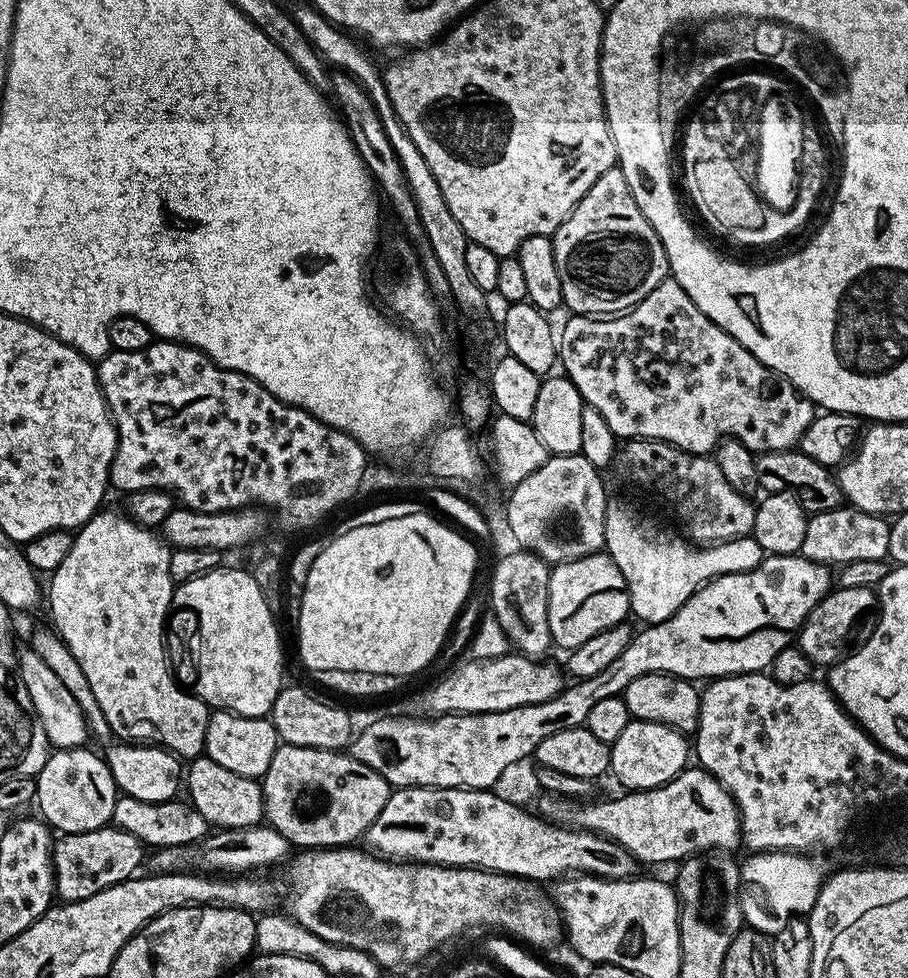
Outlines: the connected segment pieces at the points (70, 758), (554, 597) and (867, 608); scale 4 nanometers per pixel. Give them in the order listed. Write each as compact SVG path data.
M87 747L62 748L53 751L48 757L46 766L42 766L40 775L35 777L36 799L35 803L40 804L39 815L57 833L67 834L70 832L89 832L105 827L111 821L114 814L114 806L118 799L118 789L112 772L108 769L108 761L103 755L95 756L92 752L87 752Z
M595 552L574 562L558 564L550 574L548 595L548 621L553 645L571 650L582 646L594 634L623 624L629 619L628 583L622 578L622 570L604 552Z
M837 587L820 599L814 610L810 610L804 625L800 628L798 648L800 644L805 658L812 664L824 664L823 666L838 664L868 641L869 633L866 629L875 625L877 619L878 596L871 587Z

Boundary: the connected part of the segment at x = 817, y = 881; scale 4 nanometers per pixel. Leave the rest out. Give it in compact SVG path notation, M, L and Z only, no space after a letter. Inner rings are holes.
M758 852L749 855L748 861L740 864L740 879L745 885L757 888L764 895L764 904L768 908L745 907L744 923L749 928L765 934L775 934L783 930L785 921L789 917L803 917L812 911L814 902L818 898L822 885L825 883L825 873L820 873L820 868L803 852Z

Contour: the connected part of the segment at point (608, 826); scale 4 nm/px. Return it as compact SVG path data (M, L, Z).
M689 766L684 771L677 774L676 777L669 784L663 784L660 788L641 788L639 790L628 790L623 793L625 796L616 796L613 800L604 800L601 804L586 804L590 802L580 802L577 808L572 808L573 801L568 798L557 798L552 794L541 795L540 809L538 809L539 815L543 819L561 826L571 826L573 828L579 828L586 832L597 832L599 836L604 836L608 840L618 842L623 846L633 858L641 865L644 864L668 864L671 860L675 862L683 862L688 859L689 856L696 855L697 852L711 852L713 850L736 850L739 849L742 844L742 837L740 834L740 811L736 808L736 801L732 799L732 795L726 791L720 784L719 780L714 779L711 774L705 772L703 768L699 766Z

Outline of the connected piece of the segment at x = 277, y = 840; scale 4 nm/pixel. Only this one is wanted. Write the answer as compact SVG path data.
M270 826L254 828L226 828L213 831L196 844L183 844L169 848L157 848L147 857L146 864L153 873L178 872L181 870L212 869L216 874L248 874L251 868L268 868L279 860L287 861L290 856L290 845L278 830Z

